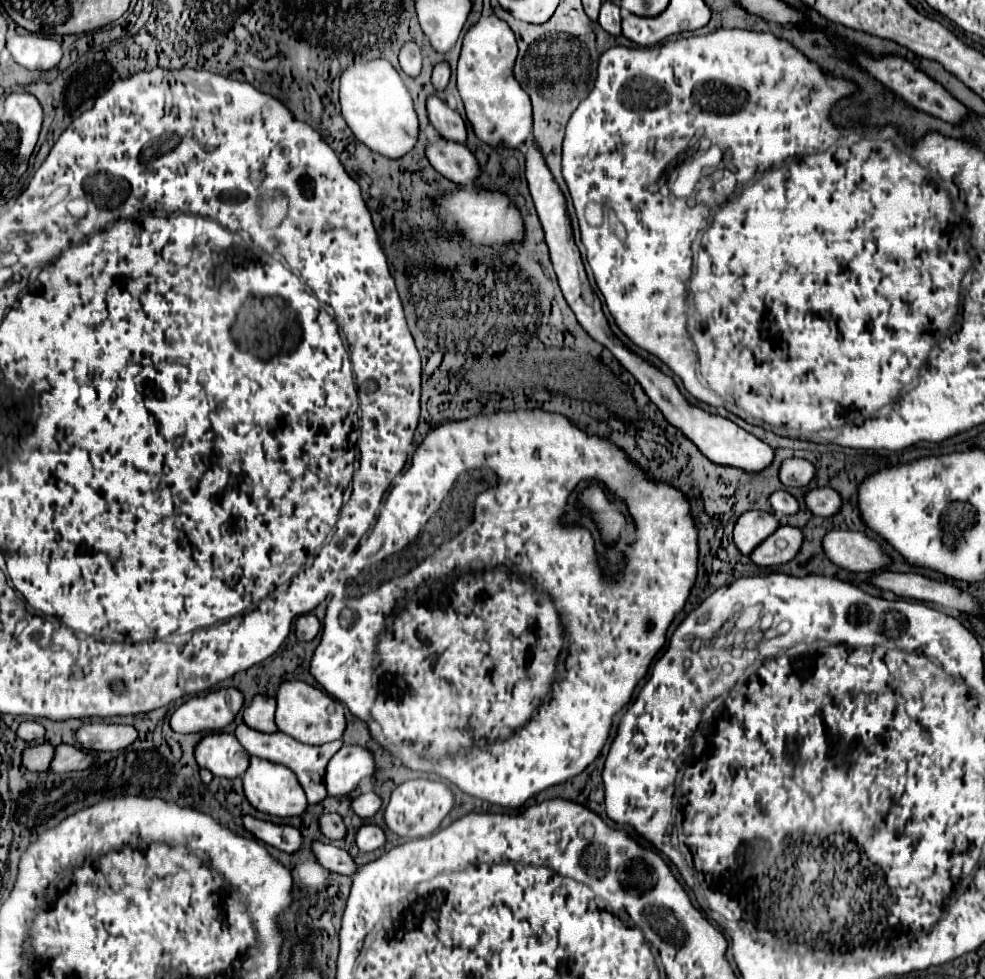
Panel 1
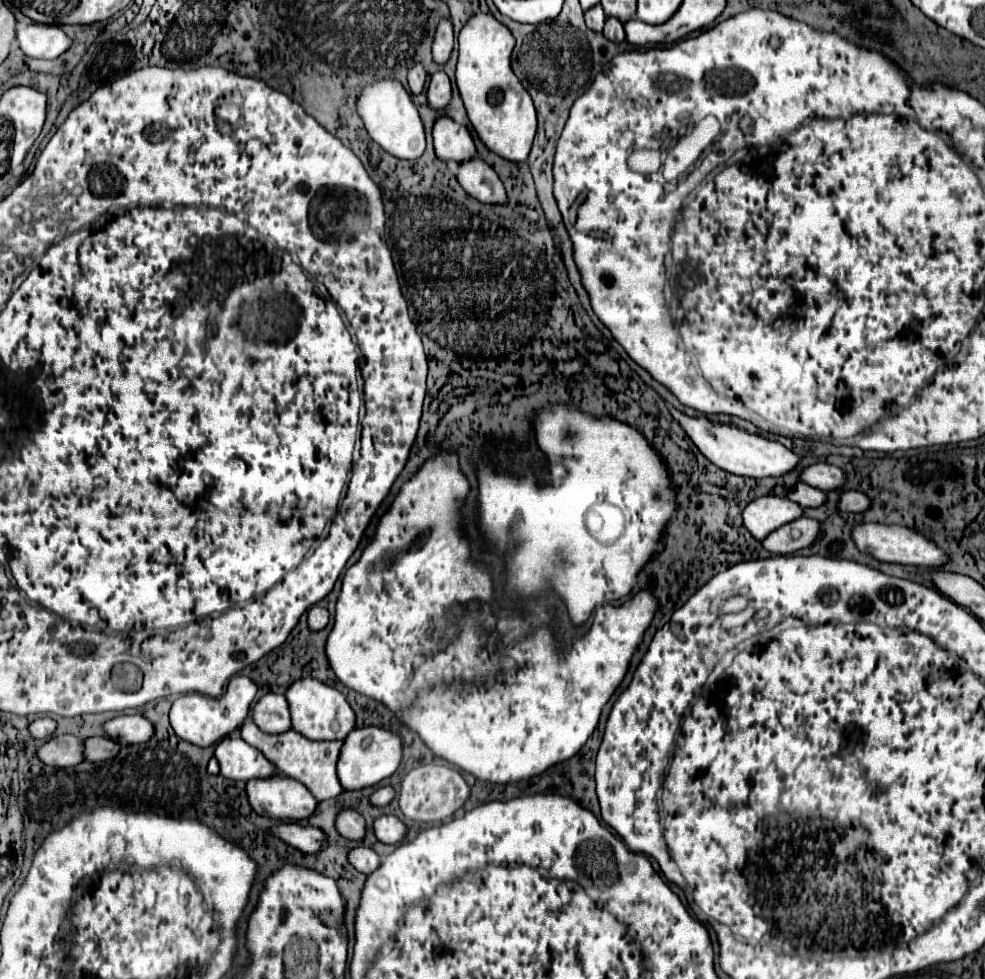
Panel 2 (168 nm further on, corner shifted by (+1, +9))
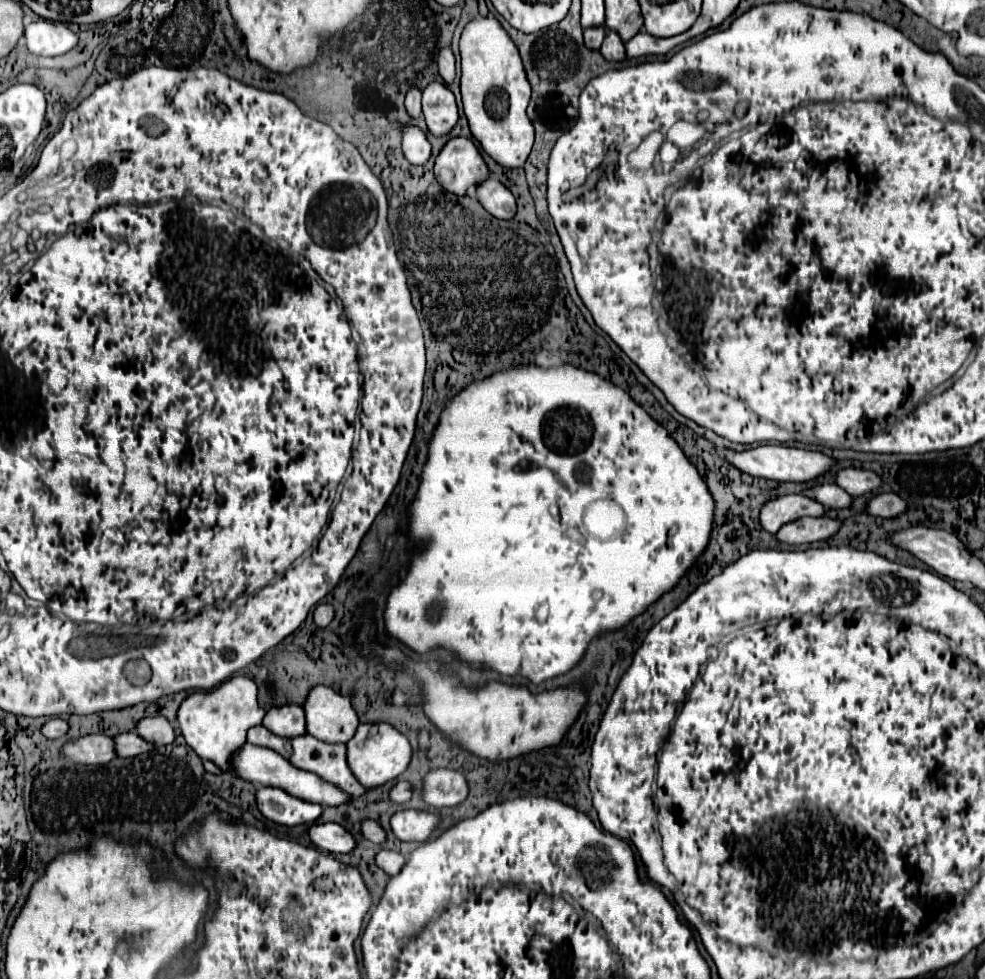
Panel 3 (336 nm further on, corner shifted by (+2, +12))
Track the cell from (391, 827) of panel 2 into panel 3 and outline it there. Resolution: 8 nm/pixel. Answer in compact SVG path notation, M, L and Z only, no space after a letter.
M402 810L390 818L390 828L398 840L426 842L430 834L434 832L438 820L440 818L436 814L418 812L418 810Z

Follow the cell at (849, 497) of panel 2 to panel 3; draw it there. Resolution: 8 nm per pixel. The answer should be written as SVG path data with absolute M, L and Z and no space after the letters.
M876 494L868 500L866 512L872 516L882 516L882 518L892 518L898 516L906 510L906 502L898 494Z

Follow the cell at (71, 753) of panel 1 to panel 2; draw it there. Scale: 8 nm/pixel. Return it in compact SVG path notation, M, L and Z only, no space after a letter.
M91 737L85 741L87 761L107 761L119 753L121 745L109 737Z

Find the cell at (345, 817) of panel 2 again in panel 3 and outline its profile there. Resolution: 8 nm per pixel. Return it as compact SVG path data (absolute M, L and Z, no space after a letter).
M362 820L360 822L360 832L362 832L364 838L368 838L374 844L382 844L386 840L386 832L374 820Z

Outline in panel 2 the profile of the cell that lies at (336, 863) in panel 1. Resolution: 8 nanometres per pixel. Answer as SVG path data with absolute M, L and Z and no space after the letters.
M357 847L357 849L349 851L349 861L357 871L361 871L365 875L373 873L373 869L377 869L381 865L379 855L369 847Z

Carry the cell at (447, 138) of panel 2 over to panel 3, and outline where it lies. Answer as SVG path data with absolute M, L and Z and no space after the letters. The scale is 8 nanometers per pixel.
M454 136L436 156L434 174L448 192L466 194L468 186L476 186L488 178L488 166L472 140Z

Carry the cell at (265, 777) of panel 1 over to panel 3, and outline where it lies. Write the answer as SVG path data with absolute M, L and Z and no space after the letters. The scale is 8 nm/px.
M264 786L256 790L256 806L268 820L284 826L312 824L322 812L320 804L304 802L296 796L286 794L284 790L274 790Z

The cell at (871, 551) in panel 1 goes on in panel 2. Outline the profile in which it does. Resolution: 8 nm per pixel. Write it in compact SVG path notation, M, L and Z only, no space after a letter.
M863 523L853 529L853 541L857 543L859 551L873 555L879 561L887 563L903 563L903 565L923 565L923 567L943 567L951 559L943 549L939 549L933 541L921 535L915 529L901 527L901 525L877 525L877 523Z

